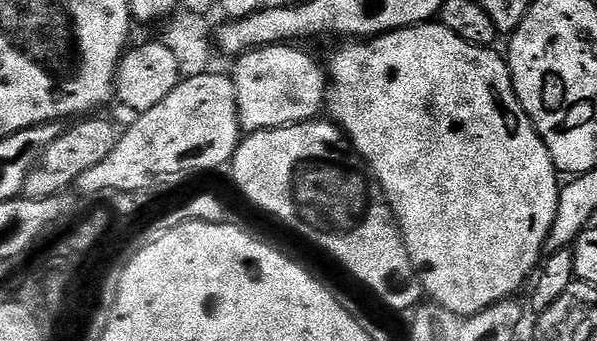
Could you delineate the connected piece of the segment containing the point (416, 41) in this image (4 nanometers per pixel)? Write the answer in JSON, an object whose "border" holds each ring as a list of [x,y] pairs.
{"border":[[[441,23],[413,25],[407,29],[397,29],[391,33],[382,33],[379,37],[358,39],[343,45],[346,46],[336,50],[330,57],[330,82],[326,90],[324,109],[327,114],[330,112],[329,120],[345,133],[346,140],[354,146],[354,152],[362,158],[369,176],[376,182],[377,188],[382,190],[382,196],[394,212],[394,221],[402,232],[408,259],[412,259],[412,267],[418,270],[418,282],[422,285],[423,294],[433,304],[445,309],[447,314],[454,316],[455,313],[458,319],[468,318],[497,301],[511,298],[526,280],[531,280],[532,274],[543,260],[548,231],[552,229],[556,217],[560,174],[552,163],[552,155],[548,155],[544,139],[540,139],[532,119],[524,111],[516,95],[507,58],[503,54],[501,57],[500,54],[493,53],[493,48],[473,45],[460,39],[460,35],[448,31],[448,27]]]}

